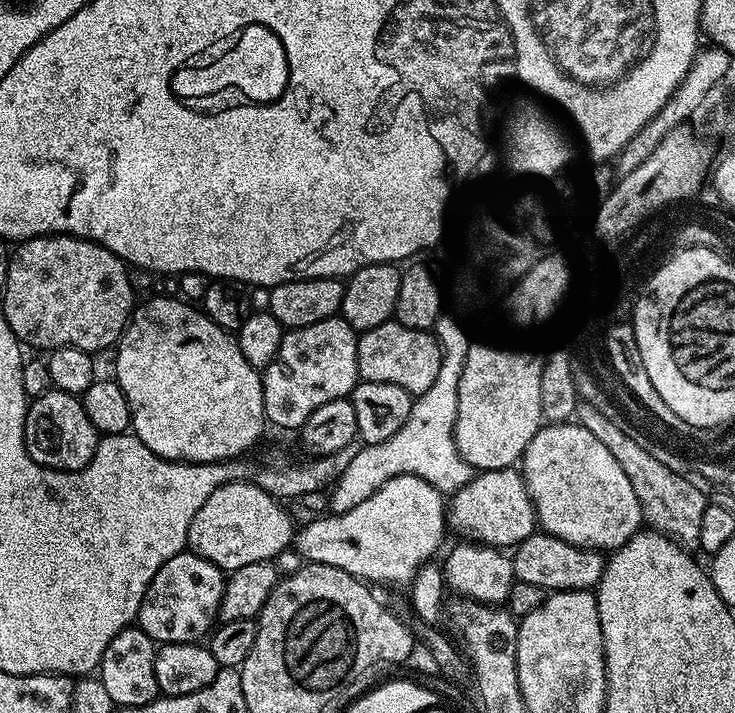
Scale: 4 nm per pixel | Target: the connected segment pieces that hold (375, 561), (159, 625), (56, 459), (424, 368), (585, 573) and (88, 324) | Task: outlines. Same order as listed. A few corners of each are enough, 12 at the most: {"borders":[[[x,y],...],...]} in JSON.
{"borders":[[[395,476],[293,549],[367,583],[409,585],[447,531],[443,493]],[[191,550],[154,574],[138,626],[157,645],[203,641],[225,569]],[[49,390],[28,405],[34,462],[83,472],[100,433],[83,399]],[[431,331],[359,333],[360,380],[419,394],[438,378]],[[543,530],[517,544],[516,580],[587,592],[606,563]],[[35,236],[8,261],[21,345],[100,352],[134,311],[123,260]]]}

